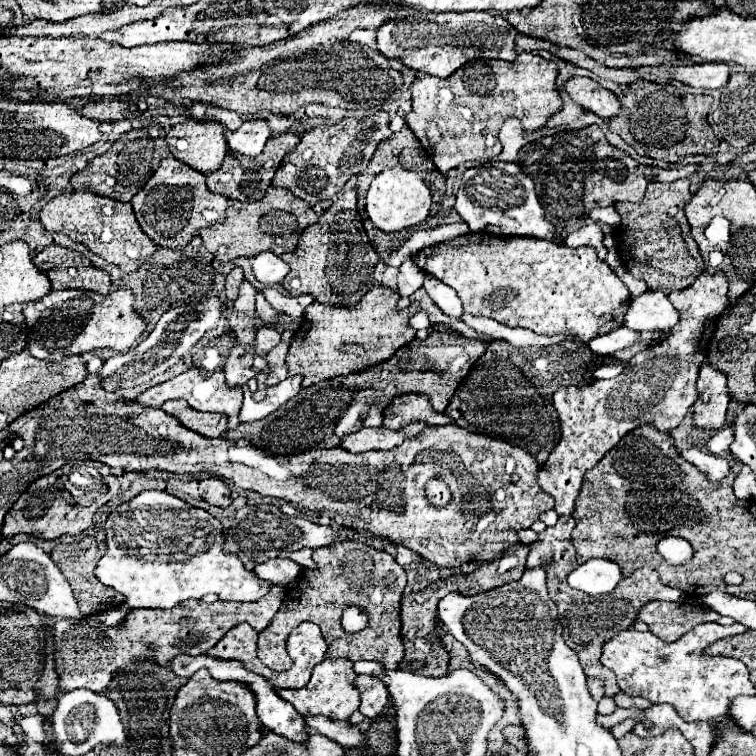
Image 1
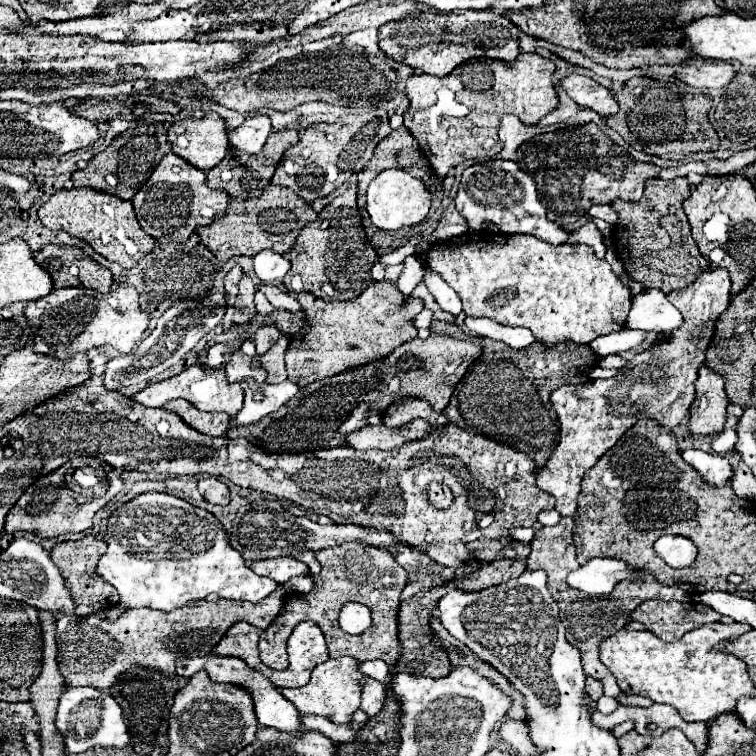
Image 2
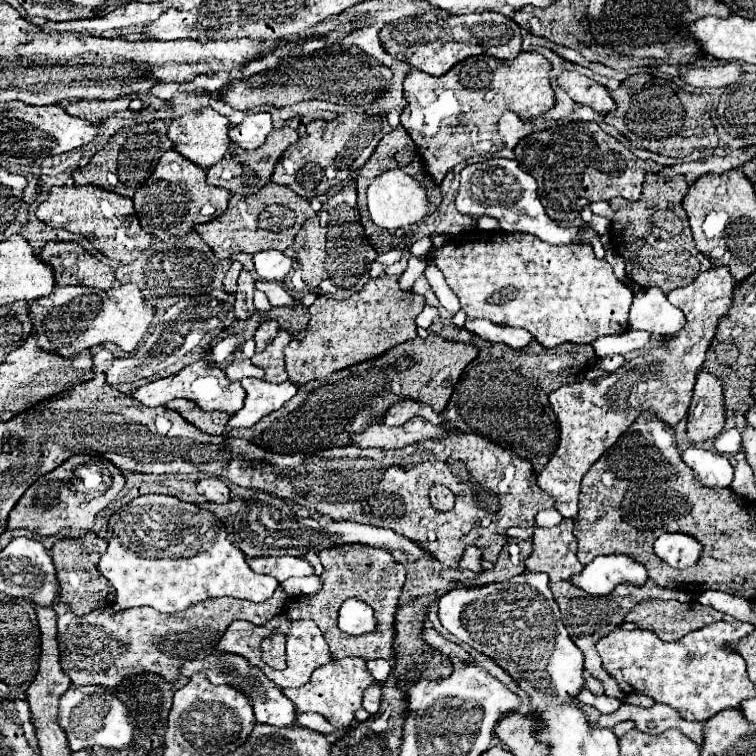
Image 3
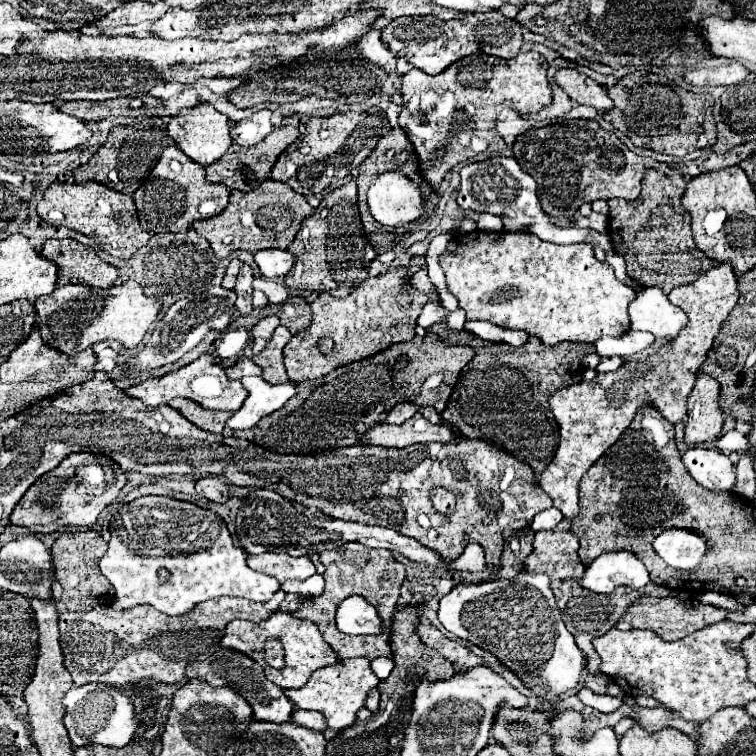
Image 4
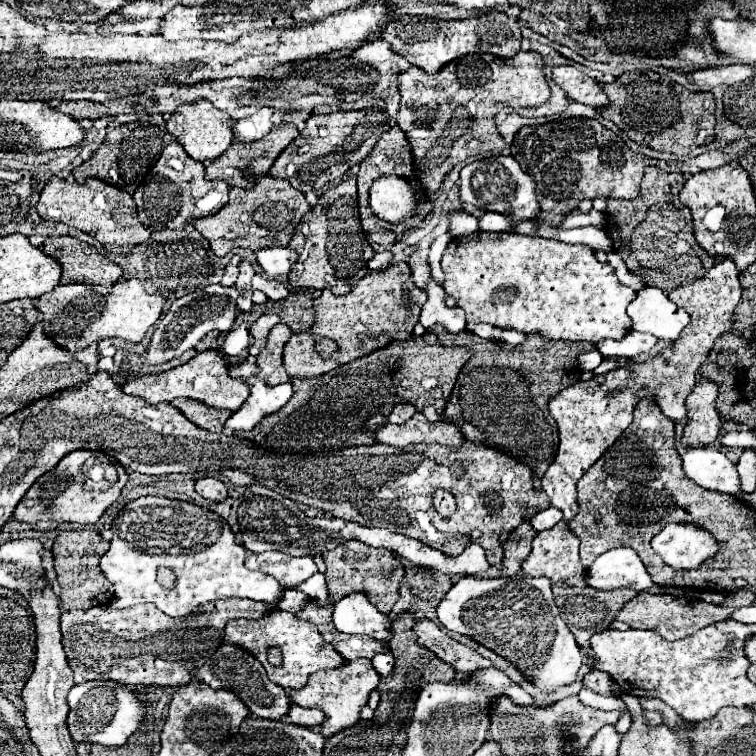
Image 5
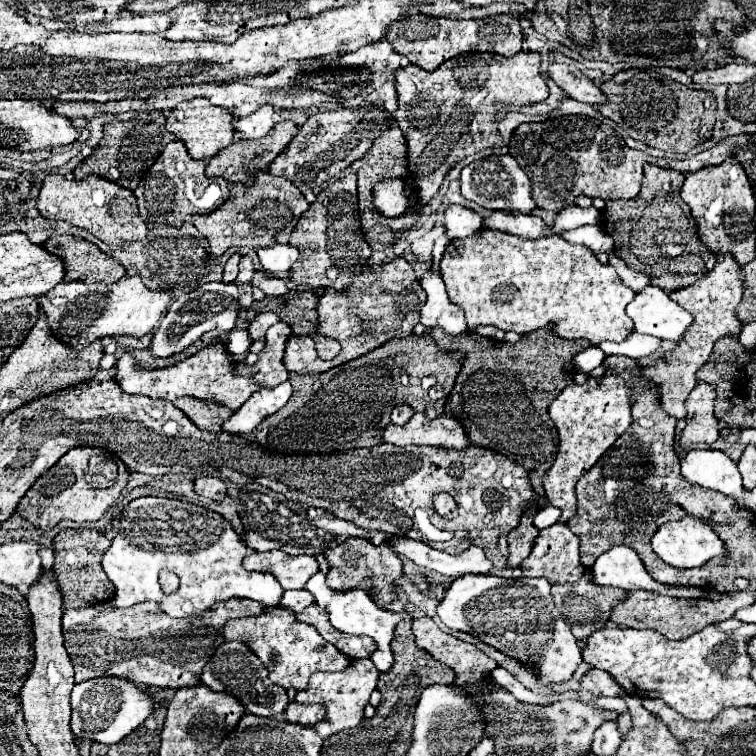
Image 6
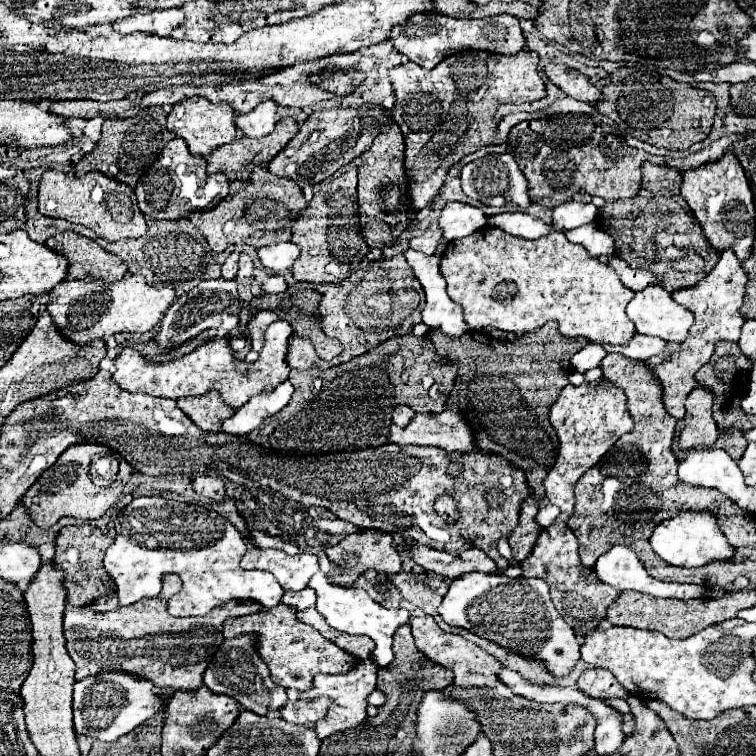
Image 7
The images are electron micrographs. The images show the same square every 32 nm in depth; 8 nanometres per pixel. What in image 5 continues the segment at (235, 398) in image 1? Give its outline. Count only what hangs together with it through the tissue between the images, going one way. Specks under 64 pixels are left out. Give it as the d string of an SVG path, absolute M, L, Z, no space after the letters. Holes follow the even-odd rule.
M216 350L200 352L190 362L186 362L174 370L162 372L162 374L152 374L152 376L144 376L144 378L128 376L128 382L122 386L122 390L130 396L144 398L148 404L172 402L174 398L184 396L184 398L198 400L210 408L220 408L220 410L230 410L230 412L236 412L250 394L250 388L242 380L234 380L228 376L228 366L226 366L222 354Z

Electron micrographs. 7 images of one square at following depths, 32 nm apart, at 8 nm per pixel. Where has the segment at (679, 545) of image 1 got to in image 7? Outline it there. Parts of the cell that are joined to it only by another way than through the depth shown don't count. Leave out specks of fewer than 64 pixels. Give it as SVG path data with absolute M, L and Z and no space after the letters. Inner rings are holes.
M680 512L676 518L658 524L650 536L650 546L666 564L682 568L704 566L714 558L732 558L734 554L726 536L718 530L718 520L712 520L712 512Z

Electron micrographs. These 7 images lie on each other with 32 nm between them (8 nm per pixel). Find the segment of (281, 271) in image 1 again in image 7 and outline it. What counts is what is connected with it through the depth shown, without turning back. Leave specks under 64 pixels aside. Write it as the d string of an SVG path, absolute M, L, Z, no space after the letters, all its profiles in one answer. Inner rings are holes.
M278 242L272 246L264 246L258 250L258 258L262 266L270 272L286 272L292 268L298 258L298 246L292 242Z

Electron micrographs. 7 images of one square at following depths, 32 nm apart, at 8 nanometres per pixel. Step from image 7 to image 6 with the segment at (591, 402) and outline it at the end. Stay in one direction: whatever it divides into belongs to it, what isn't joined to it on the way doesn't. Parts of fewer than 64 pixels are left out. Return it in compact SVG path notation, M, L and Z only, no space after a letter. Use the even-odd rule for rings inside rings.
M604 374L590 378L584 384L566 386L558 398L550 404L550 418L554 420L560 434L560 450L546 472L542 484L548 502L562 510L562 520L568 522L576 514L576 482L580 476L596 464L596 460L618 440L618 436L632 424L630 416L630 394L626 392L624 376Z

